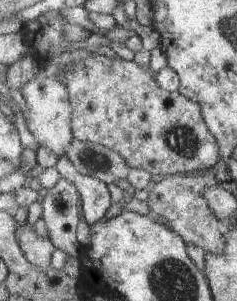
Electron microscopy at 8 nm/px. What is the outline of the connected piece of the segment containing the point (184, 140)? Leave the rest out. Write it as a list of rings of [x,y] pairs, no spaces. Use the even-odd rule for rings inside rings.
[[[95,54],[82,62],[72,63],[64,77],[73,106],[72,128],[75,139],[101,144],[121,154],[132,169],[143,169],[155,176],[195,172],[215,166],[219,162],[220,145],[204,118],[203,106],[185,97],[179,90],[161,88],[156,75],[135,62],[114,60]]]

